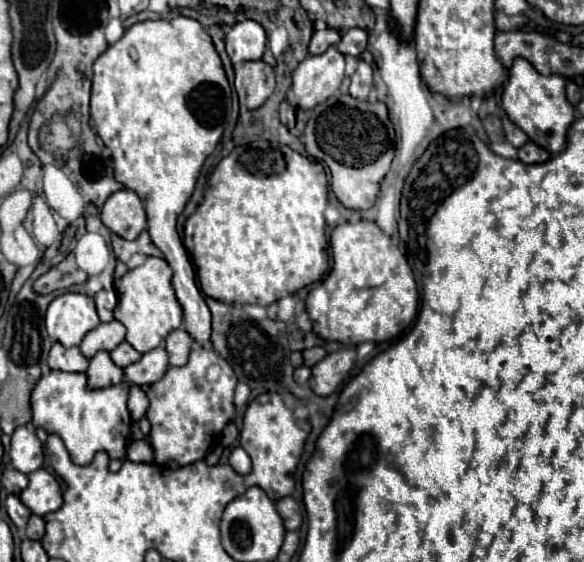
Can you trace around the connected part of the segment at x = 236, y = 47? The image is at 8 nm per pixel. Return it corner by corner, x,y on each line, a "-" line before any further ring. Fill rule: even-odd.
244,20
232,26
224,42
232,62
260,60
266,48
266,32
258,22

